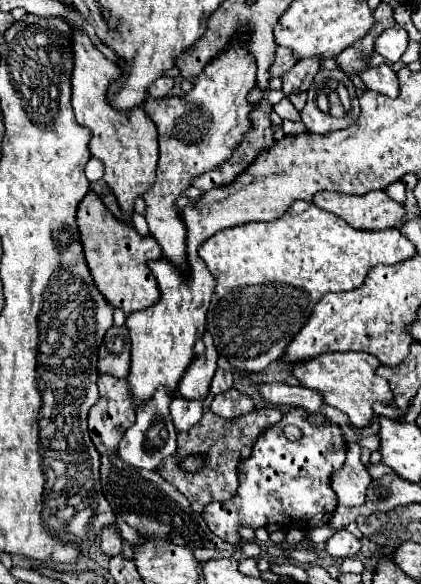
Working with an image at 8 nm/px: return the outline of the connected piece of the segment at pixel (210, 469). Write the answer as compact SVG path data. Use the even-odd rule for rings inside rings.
M262 407L256 409L254 413L248 413L244 417L240 417L240 421L228 421L222 419L218 415L214 415L212 411L206 411L202 415L202 419L198 421L198 425L192 425L192 429L178 433L178 449L176 449L176 457L166 457L160 465L158 465L158 473L172 483L184 497L188 497L194 513L202 513L204 507L212 501L224 501L230 499L238 487L238 473L236 467L240 463L240 449L246 443L256 443L258 435L276 425L282 419L282 411L276 407ZM196 455L202 457L204 463L196 473L186 473L184 469L180 469L180 461Z

